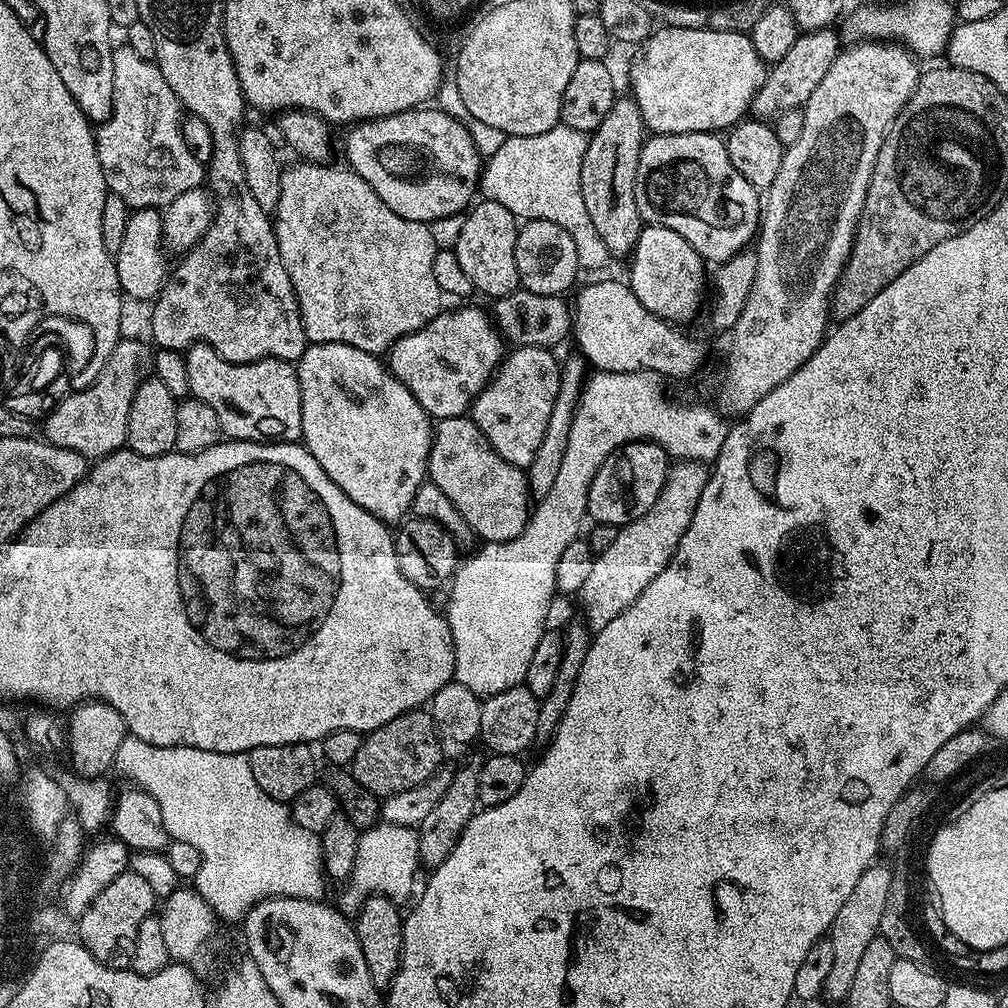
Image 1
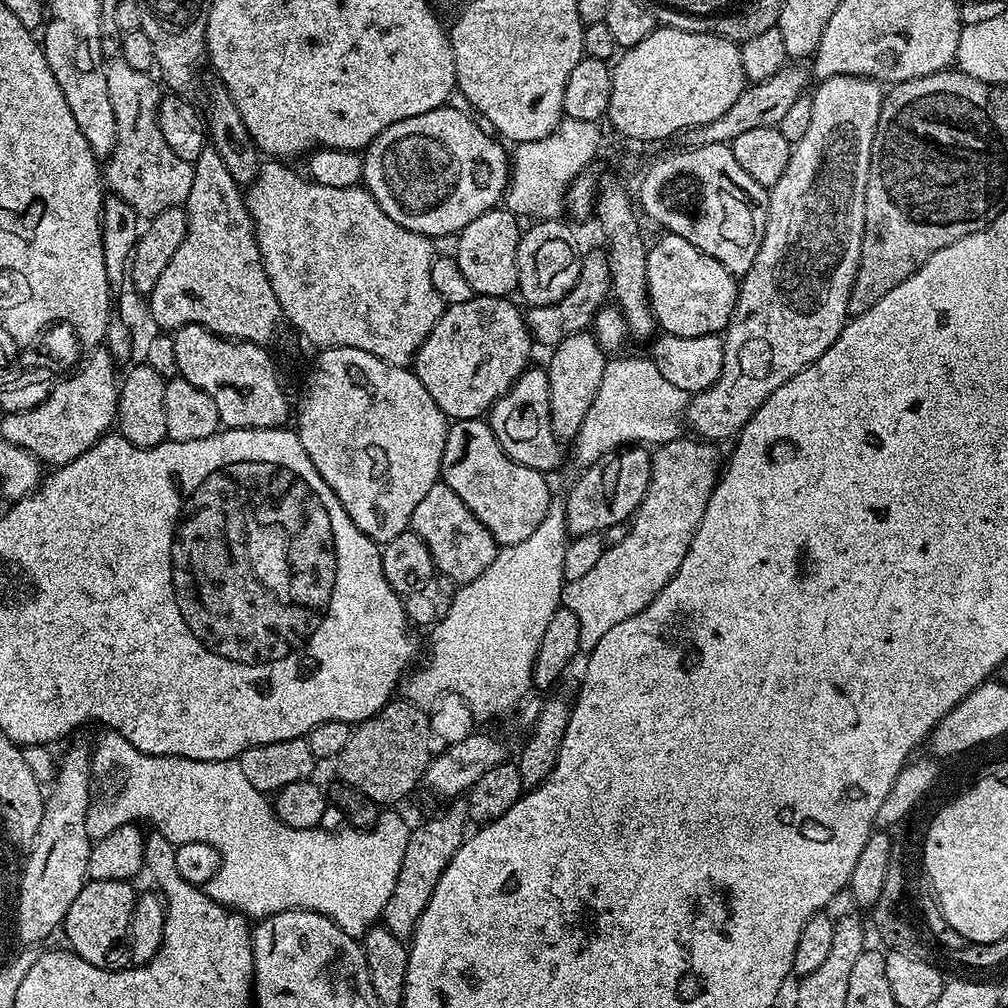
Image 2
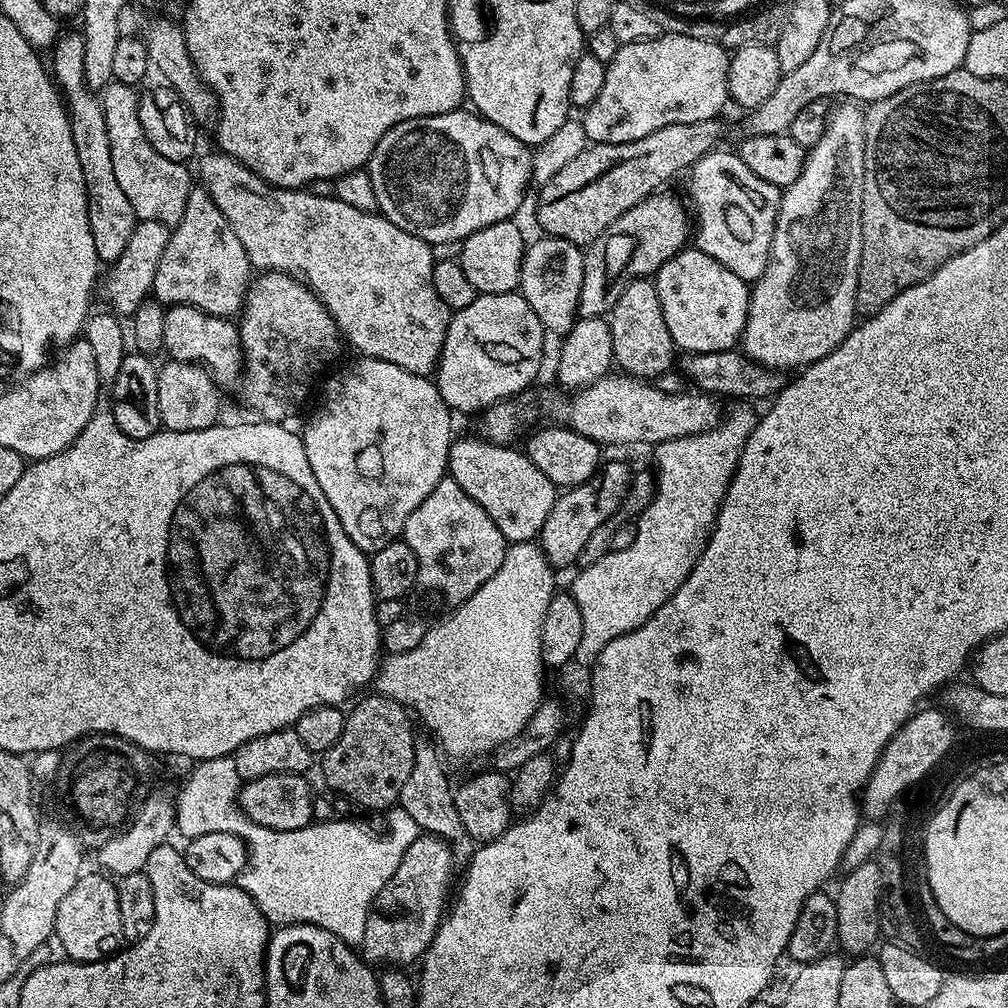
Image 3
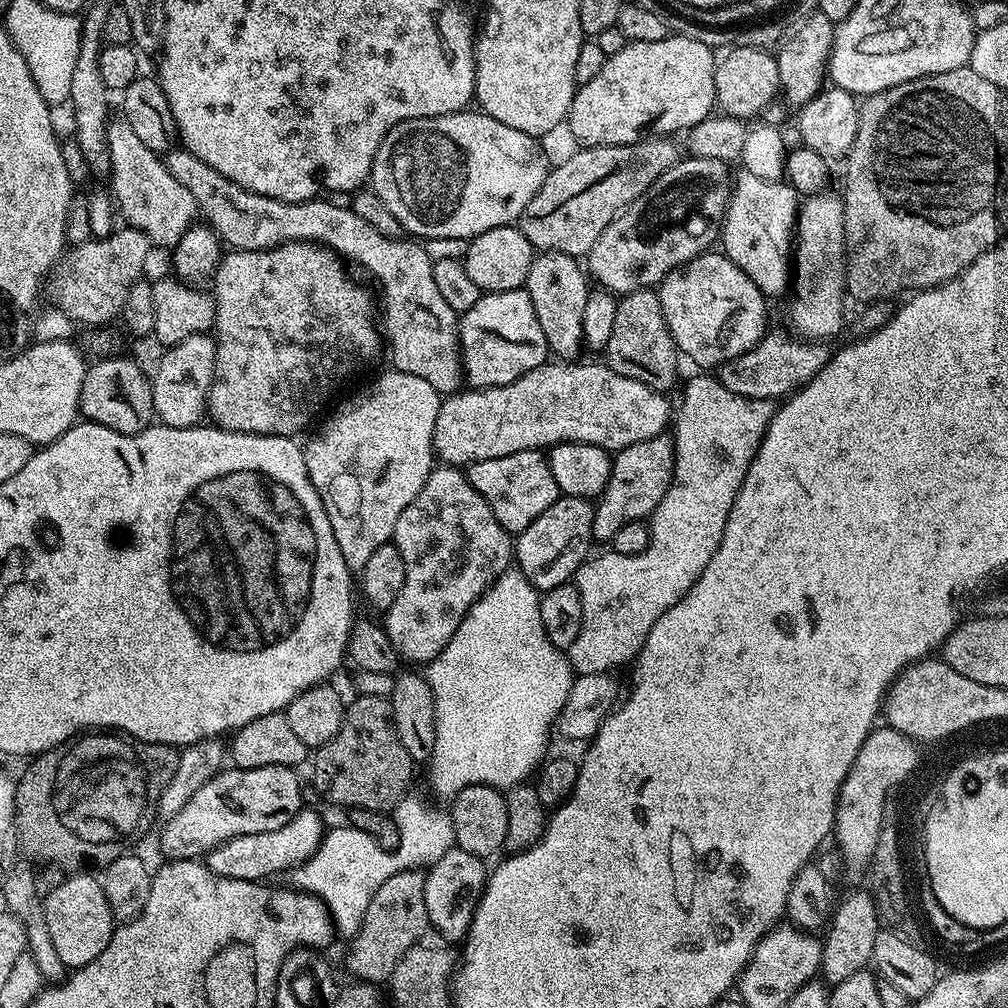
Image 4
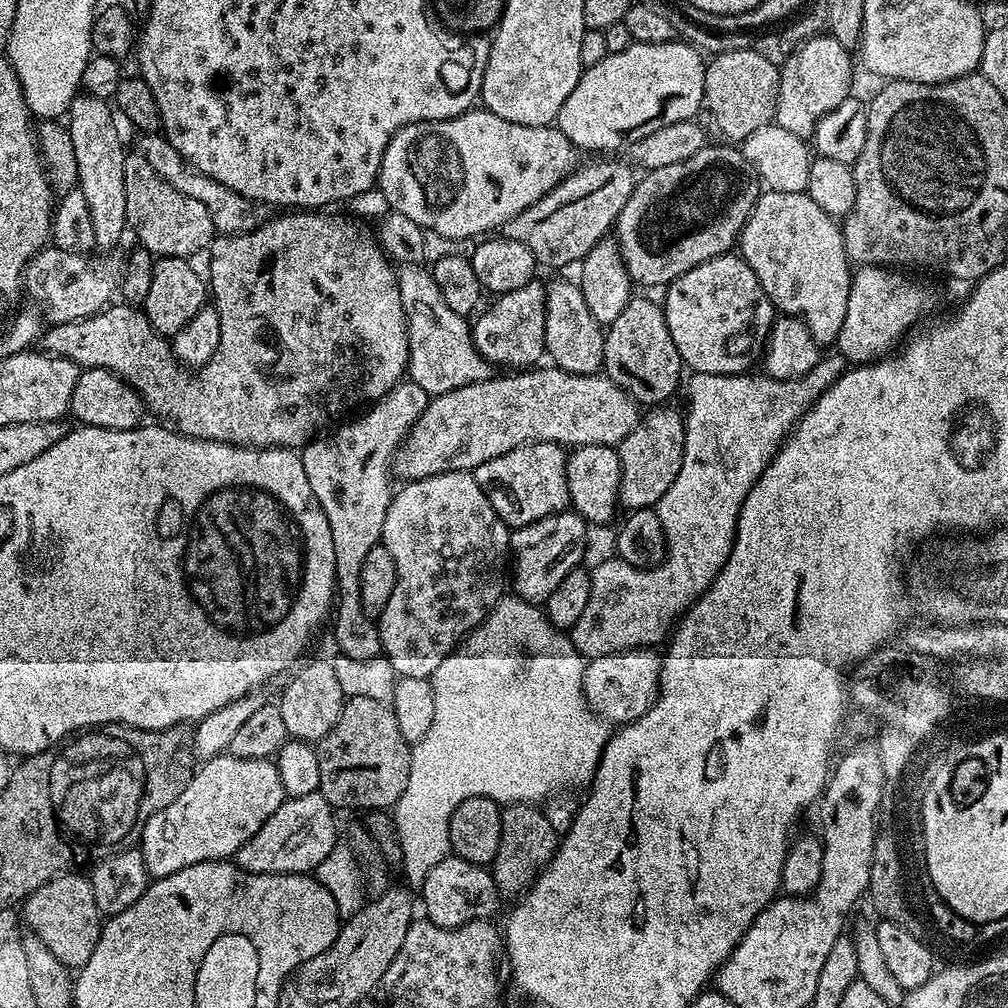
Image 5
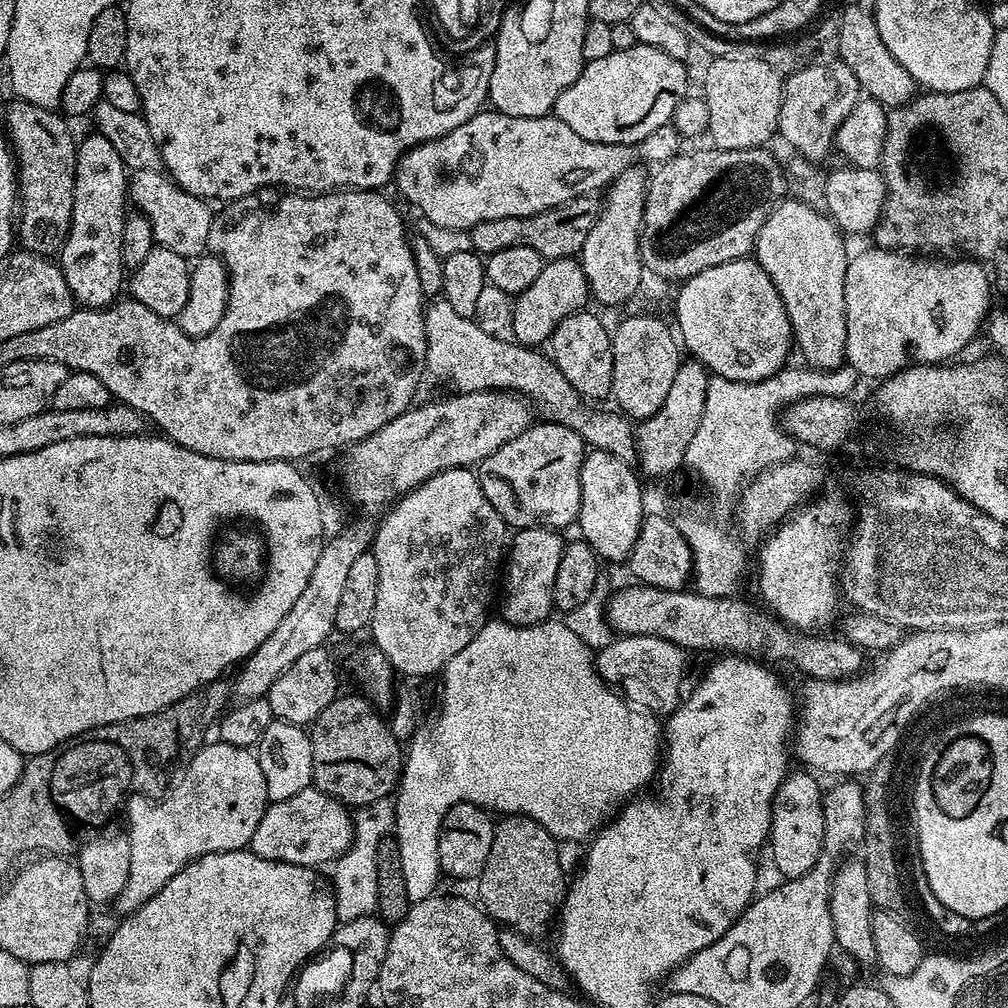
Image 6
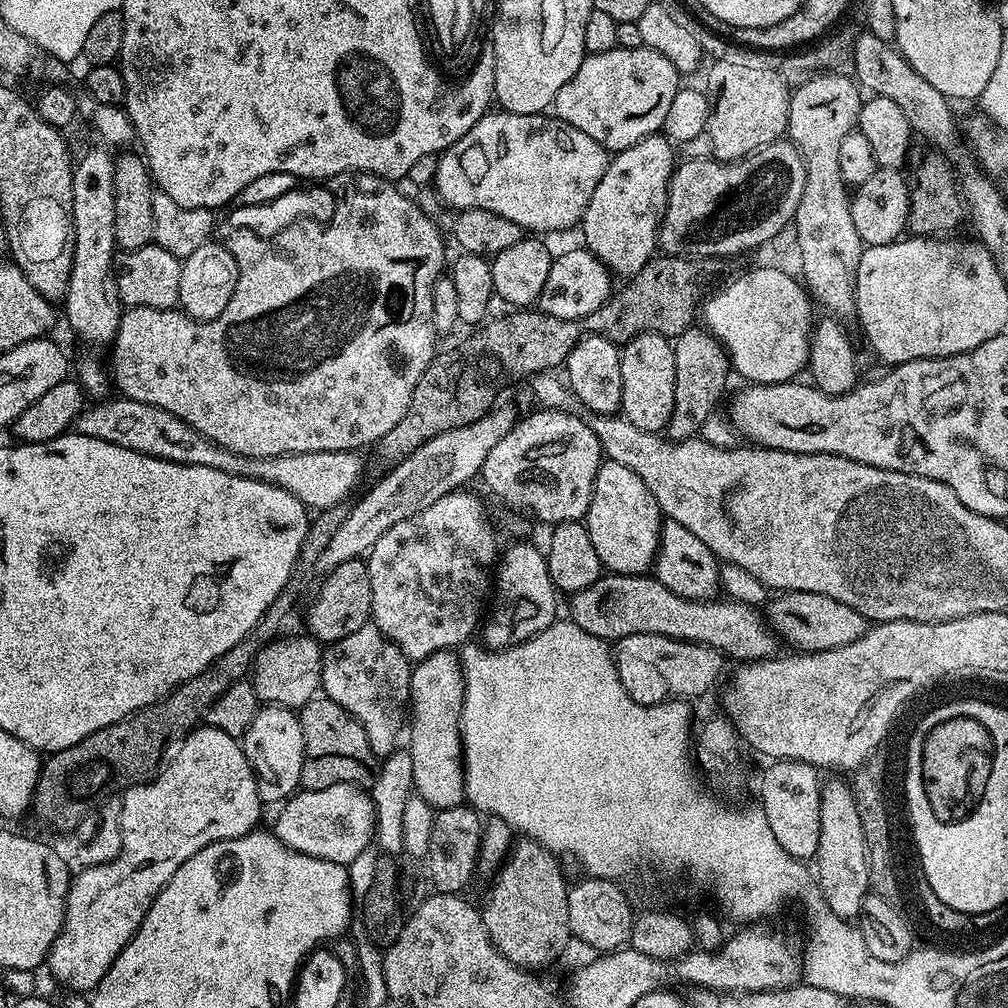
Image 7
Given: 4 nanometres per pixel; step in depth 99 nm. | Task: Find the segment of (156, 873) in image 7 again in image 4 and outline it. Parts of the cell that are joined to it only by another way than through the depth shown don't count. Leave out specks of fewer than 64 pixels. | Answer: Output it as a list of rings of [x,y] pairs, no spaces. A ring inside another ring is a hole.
[[[258,766],[257,768],[225,767],[178,814],[163,821],[160,848],[168,860],[195,860],[207,857],[214,846],[242,834],[262,834],[278,830],[300,811],[300,780],[297,773],[286,766]]]

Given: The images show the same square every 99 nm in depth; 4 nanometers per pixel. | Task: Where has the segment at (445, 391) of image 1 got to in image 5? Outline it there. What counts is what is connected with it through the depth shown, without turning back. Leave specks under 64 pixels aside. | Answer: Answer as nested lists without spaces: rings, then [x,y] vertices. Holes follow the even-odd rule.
[[[532,279],[526,286],[518,290],[501,292],[488,309],[475,317],[471,325],[472,340],[481,356],[493,366],[505,364],[508,370],[524,370],[535,365],[539,356],[545,355],[544,331],[546,330],[546,310],[544,294],[546,288],[539,279]],[[485,311],[485,312],[484,312]],[[484,312],[484,313],[483,313]],[[481,315],[481,316],[480,316]],[[480,316],[480,317],[479,317]],[[536,360],[536,361],[535,361]]]

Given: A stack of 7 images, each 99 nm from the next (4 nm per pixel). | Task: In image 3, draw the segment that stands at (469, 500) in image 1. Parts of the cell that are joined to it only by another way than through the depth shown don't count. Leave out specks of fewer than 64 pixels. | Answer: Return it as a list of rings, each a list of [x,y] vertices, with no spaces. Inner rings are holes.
[[[473,436],[453,439],[447,475],[458,482],[458,486],[462,486],[462,490],[466,490],[466,494],[486,510],[486,514],[490,514],[505,540],[514,544],[535,541],[546,518],[550,518],[550,510],[554,510],[558,495],[556,485],[516,446],[489,444],[487,440]]]

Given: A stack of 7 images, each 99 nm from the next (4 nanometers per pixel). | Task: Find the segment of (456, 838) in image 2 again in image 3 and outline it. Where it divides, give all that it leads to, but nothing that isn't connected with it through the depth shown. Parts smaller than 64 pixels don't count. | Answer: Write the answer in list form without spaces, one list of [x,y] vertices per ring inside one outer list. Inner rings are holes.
[[[435,834],[420,835],[405,850],[402,862],[398,862],[398,870],[394,870],[386,886],[382,886],[379,894],[372,899],[362,945],[365,961],[379,966],[409,966],[423,957],[436,936],[449,899],[448,882],[452,878],[452,864],[453,851],[448,841]]]

